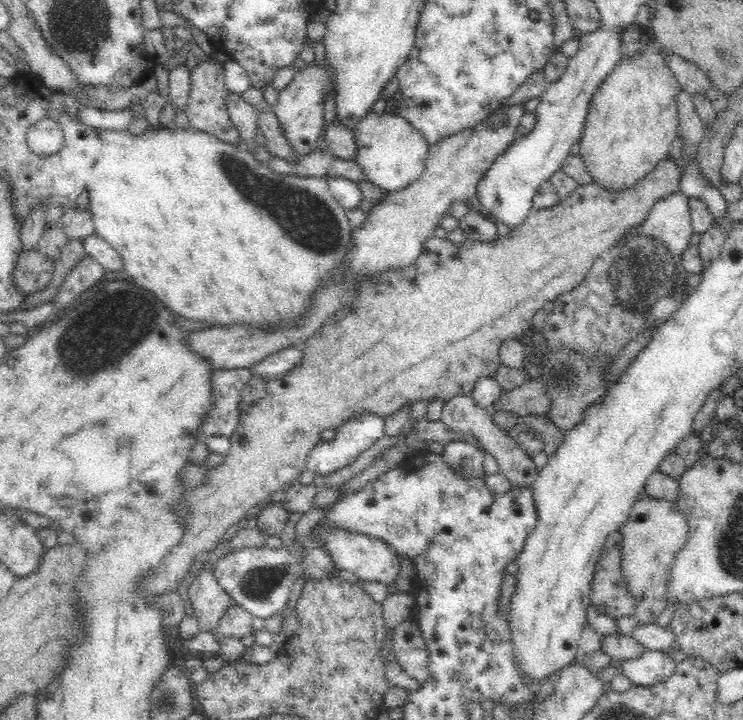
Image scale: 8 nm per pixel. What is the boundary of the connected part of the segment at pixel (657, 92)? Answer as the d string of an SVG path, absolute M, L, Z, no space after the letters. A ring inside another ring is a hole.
M646 41L644 50L637 57L622 57L620 62L614 66L614 70L608 74L606 78L598 86L598 90L592 94L590 102L588 102L588 111L586 119L584 120L584 128L581 130L580 140L580 160L584 161L584 168L588 172L589 182L592 185L600 187L600 189L606 189L610 193L624 192L626 189L630 189L632 185L635 185L638 181L642 180L649 172L654 170L654 167L669 156L668 150L670 150L670 144L676 140L678 136L678 114L676 99L676 90L678 90L678 81L674 79L672 71L664 64L664 57L660 55L660 51L656 51L652 45L648 45Z

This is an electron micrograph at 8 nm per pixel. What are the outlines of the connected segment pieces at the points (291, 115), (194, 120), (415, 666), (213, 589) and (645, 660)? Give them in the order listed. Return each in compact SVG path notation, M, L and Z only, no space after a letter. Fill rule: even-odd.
M312 63L296 72L293 80L279 91L277 102L272 106L280 130L284 133L284 140L288 141L290 151L296 158L306 157L317 149L318 134L324 124L324 91L333 97L332 85L328 82L328 69Z
M208 59L198 63L190 71L190 92L187 96L186 115L189 120L189 129L202 131L214 135L224 142L238 145L241 139L240 131L232 124L226 106L226 90L224 84L224 65Z
M410 615L392 632L393 653L404 672L422 684L433 679L429 669L430 655L417 618Z
M200 570L188 588L189 601L200 631L217 628L220 617L232 604L231 596L220 587L212 570Z
M645 649L640 656L622 660L618 674L624 674L632 685L648 686L668 678L676 663L670 653Z

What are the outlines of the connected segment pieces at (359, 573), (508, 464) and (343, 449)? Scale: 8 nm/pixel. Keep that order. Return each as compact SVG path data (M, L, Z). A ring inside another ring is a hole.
M328 529L323 534L323 538L327 541L327 550L331 551L335 566L338 566L345 576L380 582L380 584L387 584L391 589L395 585L396 577L402 570L402 562L400 556L388 546L385 540L349 533L344 529Z
M458 394L443 403L439 421L444 423L448 429L462 433L466 438L478 440L484 452L490 453L497 461L499 472L504 474L514 487L531 487L536 480L538 471L532 457L519 447L515 440L494 424L490 411L478 404L471 394Z
M356 416L335 429L335 437L330 442L318 442L308 454L304 470L312 474L326 476L343 466L353 463L358 456L384 436L384 417Z

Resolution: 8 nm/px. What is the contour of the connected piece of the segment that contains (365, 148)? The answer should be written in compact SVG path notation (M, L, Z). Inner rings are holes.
M369 113L353 130L357 143L356 162L364 169L367 180L389 193L402 190L423 173L430 144L407 119L398 114Z

